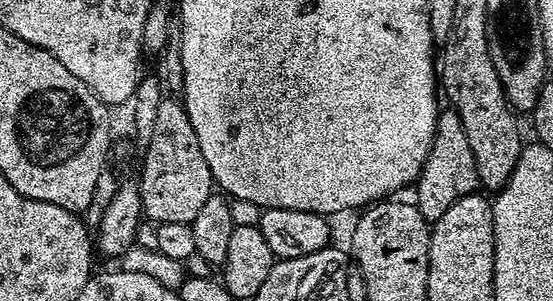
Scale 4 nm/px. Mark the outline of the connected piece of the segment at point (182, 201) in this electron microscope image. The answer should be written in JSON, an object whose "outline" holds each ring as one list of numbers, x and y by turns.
{"outline":[[168,95,158,103,155,128,151,133,150,147,142,158,138,184,142,199,142,213,152,223,186,223,191,225,194,215,198,215,206,199,214,191,210,167,198,147,198,135,190,124,190,115,175,96]]}

